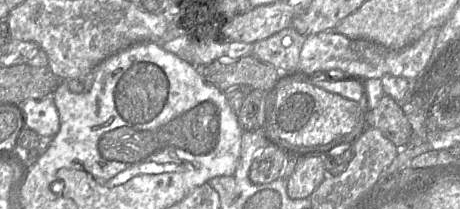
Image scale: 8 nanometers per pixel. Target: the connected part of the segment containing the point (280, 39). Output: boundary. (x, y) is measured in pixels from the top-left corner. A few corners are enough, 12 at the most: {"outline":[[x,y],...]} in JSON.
{"outline":[[289,27],[254,43],[280,72],[297,68],[306,37]]}

